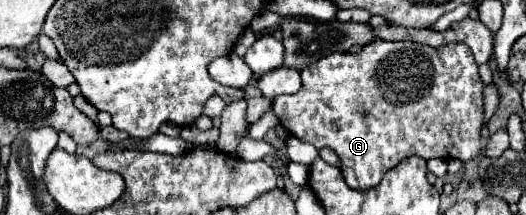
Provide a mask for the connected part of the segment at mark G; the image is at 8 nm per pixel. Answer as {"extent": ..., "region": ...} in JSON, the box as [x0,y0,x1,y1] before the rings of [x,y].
{"extent":[272,39,484,189],"region":[[[374,39],[366,47],[362,47],[362,51],[356,53],[356,55],[352,55],[352,53],[334,53],[334,55],[322,57],[316,63],[304,67],[302,69],[302,89],[298,93],[294,93],[294,95],[280,95],[280,97],[276,97],[272,101],[272,107],[274,107],[276,117],[280,119],[280,125],[288,133],[296,135],[302,141],[312,143],[316,149],[330,147],[338,155],[340,165],[342,165],[340,171],[342,171],[346,183],[352,189],[372,189],[372,187],[376,187],[382,181],[384,171],[390,171],[402,159],[412,157],[412,155],[418,155],[418,157],[422,157],[426,161],[428,159],[442,159],[442,161],[460,159],[464,163],[474,159],[474,157],[478,157],[480,151],[482,151],[482,143],[480,143],[482,113],[484,113],[482,91],[484,91],[484,85],[482,85],[482,81],[478,77],[478,65],[474,61],[474,55],[472,55],[470,47],[466,47],[464,43],[450,43],[450,45],[434,49],[434,47],[428,47],[428,45],[422,45],[422,43],[414,43],[414,41],[382,41],[382,39]]]}

